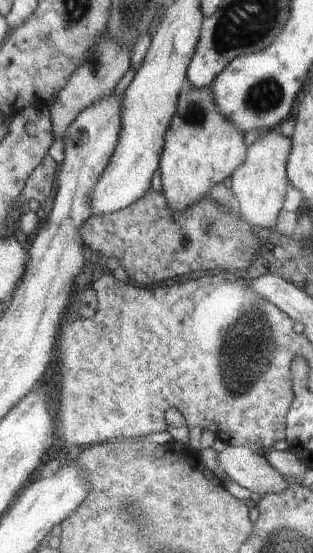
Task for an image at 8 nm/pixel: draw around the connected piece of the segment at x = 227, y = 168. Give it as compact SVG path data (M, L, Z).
M187 86L166 135L164 154L160 162L160 178L168 207L183 213L209 197L216 185L231 178L248 157L244 132L229 122L217 108L210 88Z

